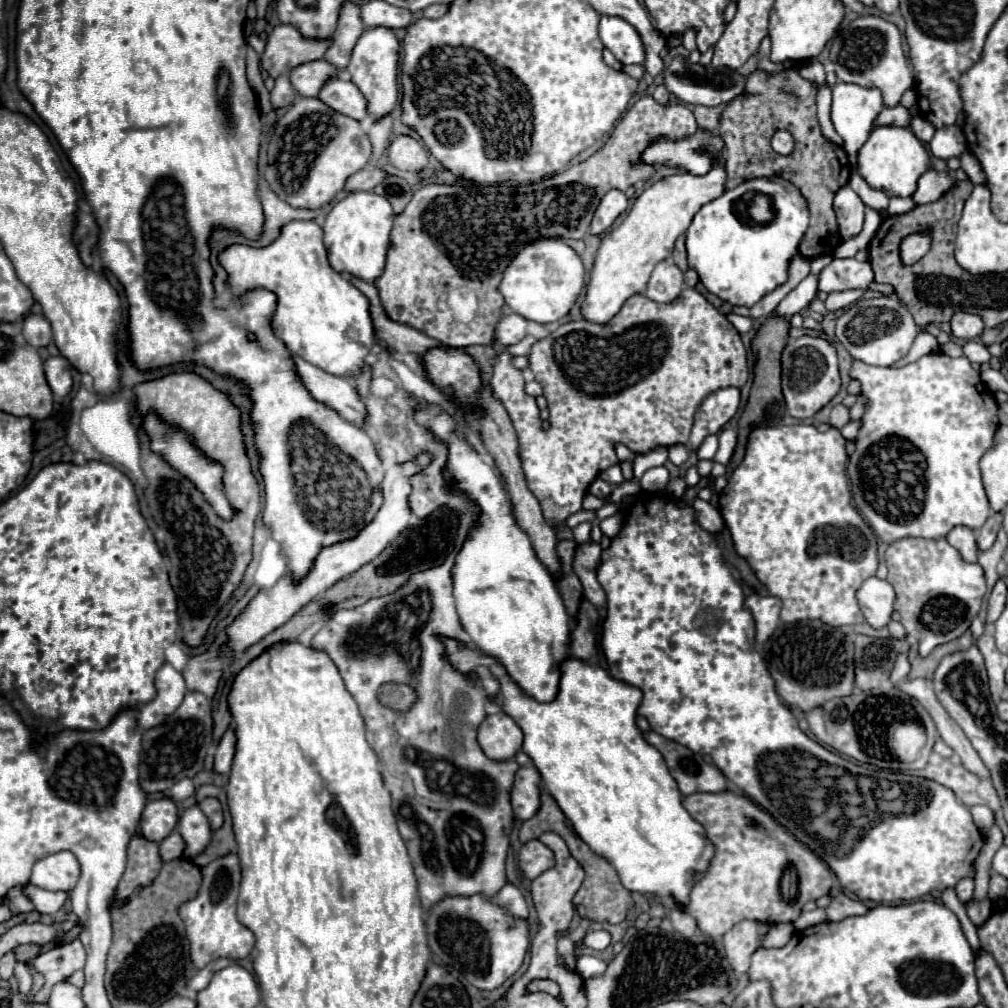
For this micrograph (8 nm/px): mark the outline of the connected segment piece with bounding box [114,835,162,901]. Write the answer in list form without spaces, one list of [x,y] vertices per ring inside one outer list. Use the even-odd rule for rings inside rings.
[[[134,835],[128,845],[128,865],[120,885],[116,887],[114,901],[128,899],[136,887],[150,885],[154,877],[162,869],[162,857],[158,853],[158,843],[144,839],[142,835]]]

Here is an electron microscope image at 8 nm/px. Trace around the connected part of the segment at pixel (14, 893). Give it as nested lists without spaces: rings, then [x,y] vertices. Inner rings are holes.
[[[16,885],[12,887],[8,893],[6,893],[6,899],[8,899],[8,905],[10,905],[10,913],[12,915],[20,915],[20,913],[30,913],[34,911],[34,905],[32,901],[22,893],[22,885]]]

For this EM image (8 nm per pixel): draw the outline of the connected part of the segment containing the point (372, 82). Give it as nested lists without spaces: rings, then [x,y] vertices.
[[[386,27],[366,29],[352,51],[346,71],[350,75],[350,81],[360,89],[360,93],[368,101],[368,113],[376,121],[386,117],[398,101],[398,85],[396,85],[398,57],[400,57],[400,43],[392,33],[392,29],[386,29]]]

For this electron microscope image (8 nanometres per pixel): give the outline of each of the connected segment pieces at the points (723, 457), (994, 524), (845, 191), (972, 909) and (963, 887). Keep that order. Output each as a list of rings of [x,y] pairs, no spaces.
[[[722,429],[718,433],[718,439],[720,439],[720,447],[718,447],[718,453],[716,453],[714,461],[726,465],[732,457],[734,449],[736,449],[736,431],[734,429]]]
[[[992,513],[986,523],[976,531],[976,543],[978,547],[984,551],[984,549],[990,549],[994,545],[994,539],[996,539],[996,533],[1002,525],[1002,513]]]
[[[850,185],[842,187],[834,197],[834,211],[838,217],[838,231],[844,239],[856,237],[864,225],[864,203],[850,189]]]
[[[986,899],[986,901],[982,901],[982,903],[966,903],[966,909],[968,909],[970,921],[972,921],[976,927],[984,925],[984,921],[986,921],[986,919],[990,917],[990,913],[992,913],[990,899]]]
[[[962,879],[956,885],[956,895],[960,901],[970,901],[972,893],[974,893],[974,879]]]

